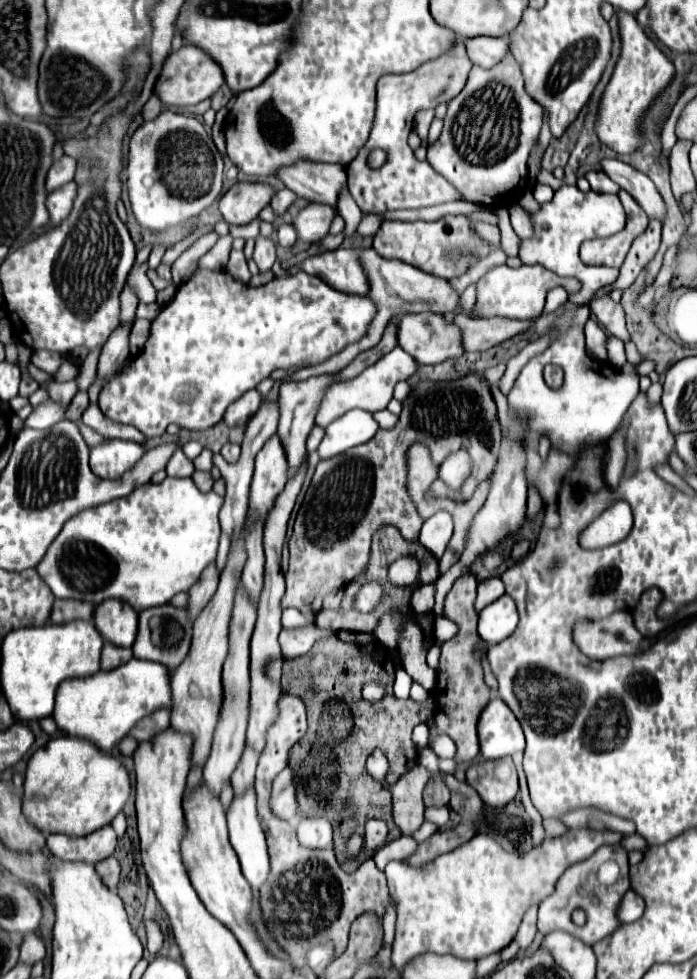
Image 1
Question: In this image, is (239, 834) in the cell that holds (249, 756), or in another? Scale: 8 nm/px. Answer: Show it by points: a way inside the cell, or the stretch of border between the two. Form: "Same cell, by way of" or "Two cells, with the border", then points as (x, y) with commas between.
Two cells, with the border (235, 797), (242, 797), (243, 795), (245, 795), (245, 793), (247, 793), (247, 791), (250, 791), (251, 789), (254, 790)

